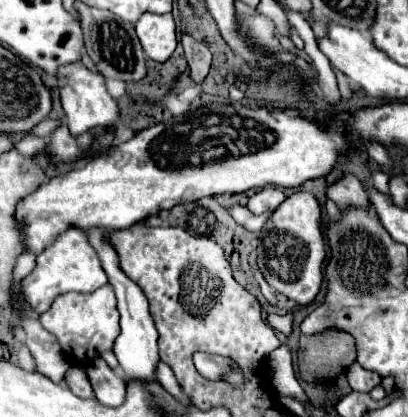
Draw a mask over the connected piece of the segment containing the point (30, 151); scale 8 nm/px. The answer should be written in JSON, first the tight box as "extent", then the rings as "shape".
{"extent":[16,138,46,156],"shape":[[[24,138],[24,140],[16,142],[16,150],[24,152],[26,156],[38,154],[44,146],[46,146],[46,140],[42,140],[42,138]]]}

